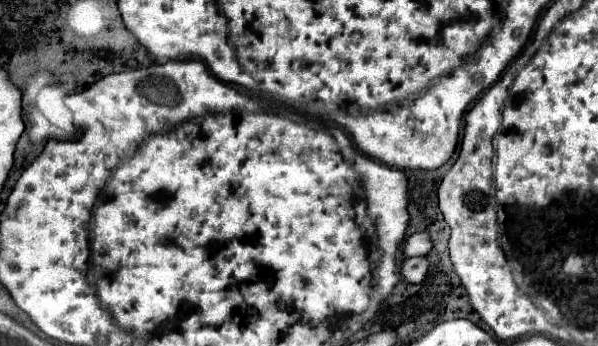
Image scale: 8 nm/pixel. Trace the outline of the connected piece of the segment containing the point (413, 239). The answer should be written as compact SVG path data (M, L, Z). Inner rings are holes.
M428 232L412 234L404 242L404 256L406 258L412 258L412 256L428 256L430 250L432 250L432 240L430 240Z

